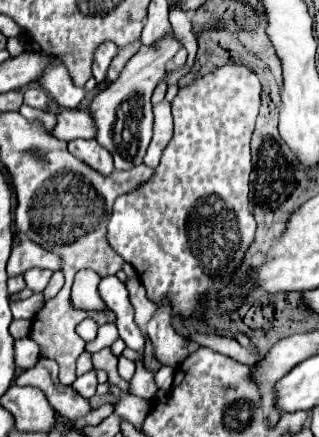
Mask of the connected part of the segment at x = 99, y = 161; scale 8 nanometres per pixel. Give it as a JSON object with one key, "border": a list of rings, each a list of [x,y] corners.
{"border":[[[71,140],[67,146],[73,156],[77,156],[85,164],[89,164],[99,174],[103,174],[103,176],[113,174],[113,170],[115,170],[113,158],[97,140]]]}

